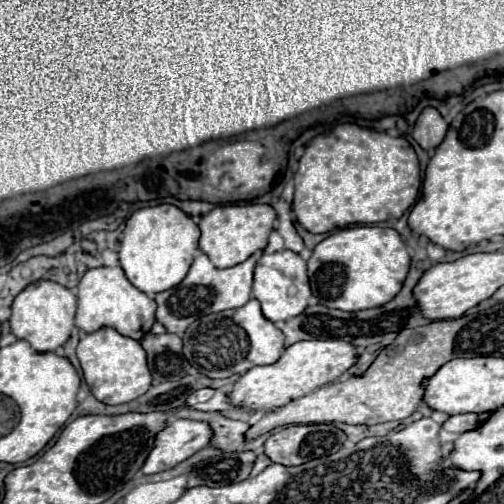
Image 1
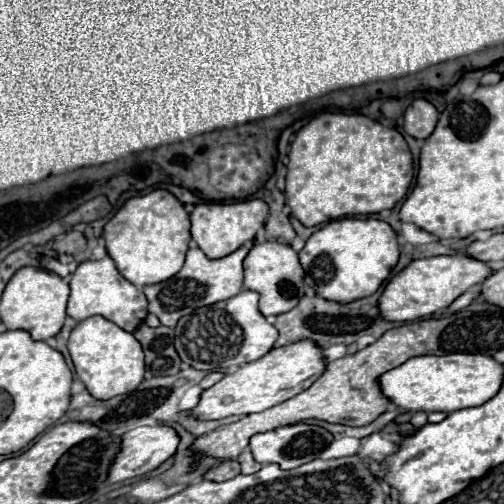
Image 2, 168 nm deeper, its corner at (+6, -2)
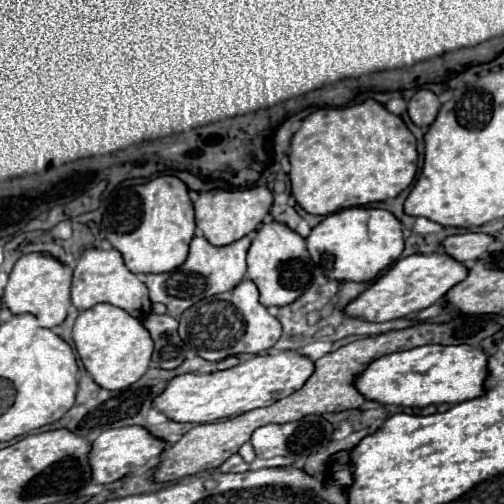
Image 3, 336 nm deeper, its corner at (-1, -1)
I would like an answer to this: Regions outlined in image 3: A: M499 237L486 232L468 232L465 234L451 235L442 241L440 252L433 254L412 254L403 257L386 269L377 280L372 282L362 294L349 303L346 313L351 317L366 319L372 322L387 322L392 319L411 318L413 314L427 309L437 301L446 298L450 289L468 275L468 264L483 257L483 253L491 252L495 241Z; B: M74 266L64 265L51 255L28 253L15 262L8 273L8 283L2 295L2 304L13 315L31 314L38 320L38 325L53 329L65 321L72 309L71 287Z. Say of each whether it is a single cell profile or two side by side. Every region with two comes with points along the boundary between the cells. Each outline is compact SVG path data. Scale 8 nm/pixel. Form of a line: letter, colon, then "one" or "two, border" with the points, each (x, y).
A: two, border (441, 251), (454, 258), (466, 265)
B: one

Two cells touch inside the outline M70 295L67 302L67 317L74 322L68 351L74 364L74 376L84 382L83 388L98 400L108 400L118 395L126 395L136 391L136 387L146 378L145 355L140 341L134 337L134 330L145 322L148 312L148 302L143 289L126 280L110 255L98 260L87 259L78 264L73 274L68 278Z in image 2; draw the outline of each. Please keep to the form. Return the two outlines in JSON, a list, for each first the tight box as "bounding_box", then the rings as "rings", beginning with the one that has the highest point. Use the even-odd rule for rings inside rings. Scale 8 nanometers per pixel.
[{"bounding_box":[67,255,148,333],"rings":[[[110,255],[98,260],[87,259],[78,264],[73,274],[68,278],[70,295],[67,302],[67,317],[78,323],[89,316],[104,316],[120,328],[133,333],[141,322],[145,322],[148,312],[148,302],[143,289],[126,280]]]},{"bounding_box":[67,316,146,400],"rings":[[[89,316],[74,323],[67,341],[76,380],[80,378],[84,382],[83,388],[98,400],[108,400],[136,391],[136,387],[146,378],[145,355],[140,341],[133,333],[104,316]]]}]

